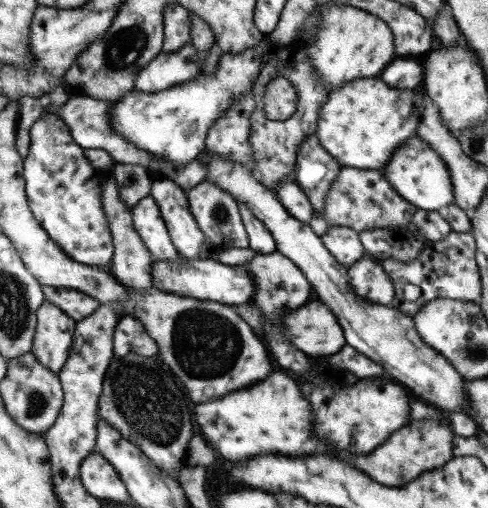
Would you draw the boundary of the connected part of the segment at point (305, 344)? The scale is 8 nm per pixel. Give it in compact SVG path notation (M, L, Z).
M319 300L287 312L279 324L292 345L309 357L335 354L346 343L335 316Z

